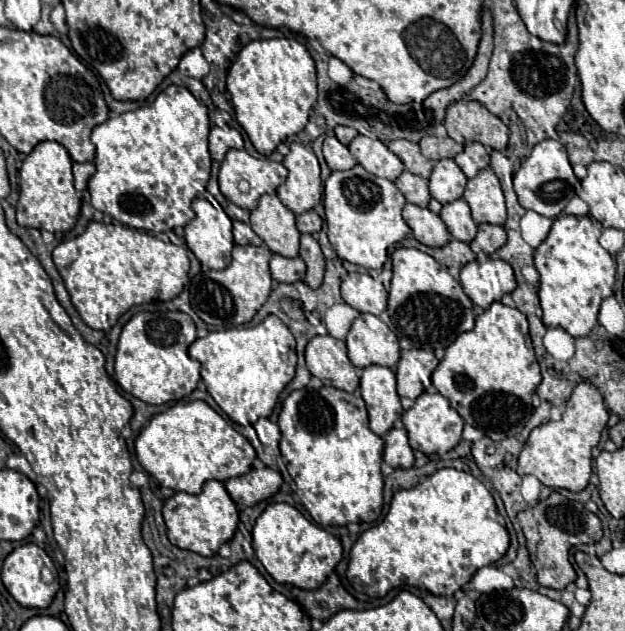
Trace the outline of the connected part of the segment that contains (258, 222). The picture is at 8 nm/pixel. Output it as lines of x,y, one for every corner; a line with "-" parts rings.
263,195
257,209
251,211
251,229
265,245
281,257
299,257
299,237
295,215
279,201
277,195

